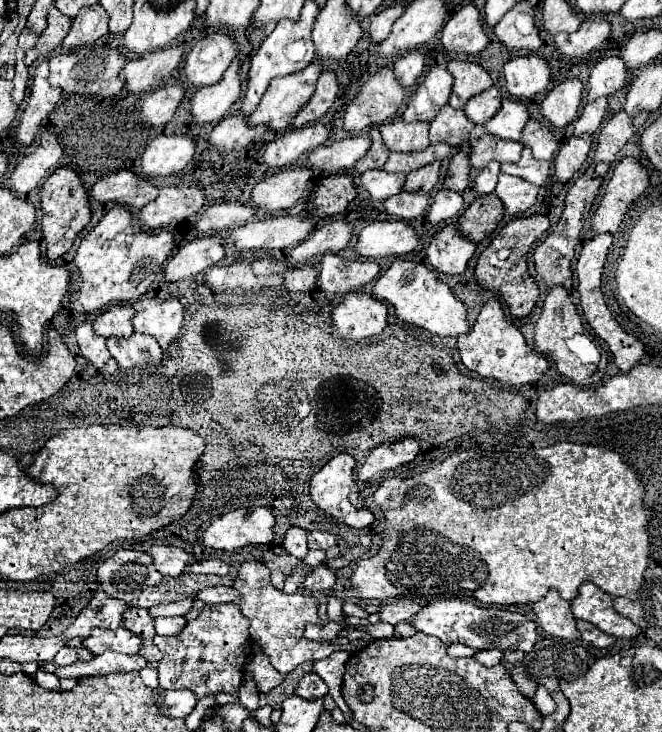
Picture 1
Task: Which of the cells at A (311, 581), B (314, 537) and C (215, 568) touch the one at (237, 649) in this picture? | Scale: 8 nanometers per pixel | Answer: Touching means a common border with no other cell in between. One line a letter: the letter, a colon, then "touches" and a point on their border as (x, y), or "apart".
A: apart
B: apart
C: apart

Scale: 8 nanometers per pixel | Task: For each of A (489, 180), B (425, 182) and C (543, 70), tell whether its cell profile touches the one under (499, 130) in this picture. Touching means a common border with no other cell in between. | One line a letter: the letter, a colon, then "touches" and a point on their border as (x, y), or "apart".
A: apart
B: apart
C: touches (516, 98)

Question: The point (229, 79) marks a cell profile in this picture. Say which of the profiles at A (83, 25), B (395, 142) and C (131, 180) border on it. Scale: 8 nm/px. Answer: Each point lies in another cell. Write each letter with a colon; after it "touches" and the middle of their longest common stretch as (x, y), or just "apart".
A: apart
B: apart
C: apart

